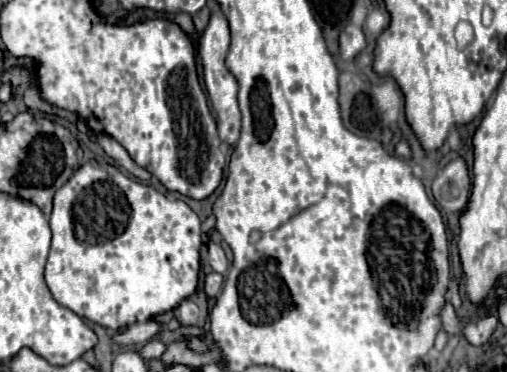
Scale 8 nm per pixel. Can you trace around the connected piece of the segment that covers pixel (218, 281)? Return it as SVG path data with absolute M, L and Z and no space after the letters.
M218 273L206 275L206 279L204 279L204 293L206 293L206 297L216 299L218 293L222 291L222 281L224 281L224 277L218 275Z

